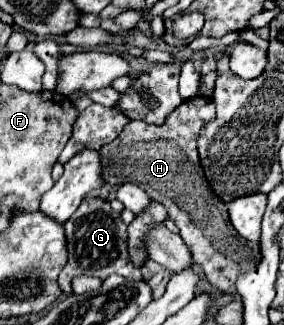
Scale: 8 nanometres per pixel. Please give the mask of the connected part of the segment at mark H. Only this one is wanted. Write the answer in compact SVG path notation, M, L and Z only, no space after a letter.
M196 96L184 100L160 126L132 120L114 142L102 148L104 178L108 184L132 182L146 190L152 200L164 204L168 216L180 228L180 236L190 248L192 260L202 266L208 282L220 292L236 296L238 276L254 270L260 264L262 250L260 242L248 242L236 234L228 220L228 206L220 202L202 176L204 172L198 158L198 136L204 122L212 120L214 116L216 108L212 100Z

